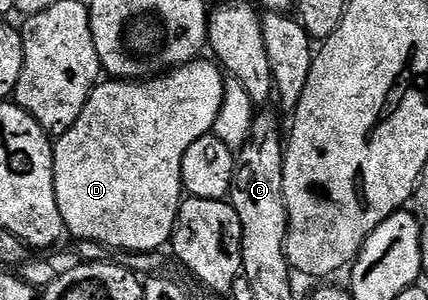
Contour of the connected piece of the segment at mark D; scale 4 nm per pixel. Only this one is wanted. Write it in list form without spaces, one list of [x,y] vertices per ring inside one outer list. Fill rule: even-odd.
[[[198,60],[196,62],[188,62],[186,66],[179,66],[170,69],[168,74],[162,74],[156,78],[150,78],[148,80],[105,80],[102,81],[98,86],[93,89],[91,96],[87,100],[87,104],[83,108],[83,112],[79,116],[79,120],[75,120],[75,124],[71,124],[71,128],[66,134],[60,135],[53,142],[53,179],[55,180],[55,200],[59,204],[59,212],[63,216],[65,221],[66,231],[71,235],[74,234],[74,239],[83,242],[98,242],[103,244],[110,251],[117,250],[116,252],[157,252],[162,248],[161,245],[168,243],[173,237],[173,229],[177,227],[177,213],[181,207],[183,201],[183,187],[181,184],[181,165],[183,164],[183,156],[187,152],[187,148],[191,148],[191,144],[195,144],[195,140],[199,140],[203,135],[210,133],[215,124],[215,120],[219,116],[219,108],[223,108],[223,92],[225,91],[225,83],[227,81],[226,75],[223,73],[220,65],[216,61]]]

